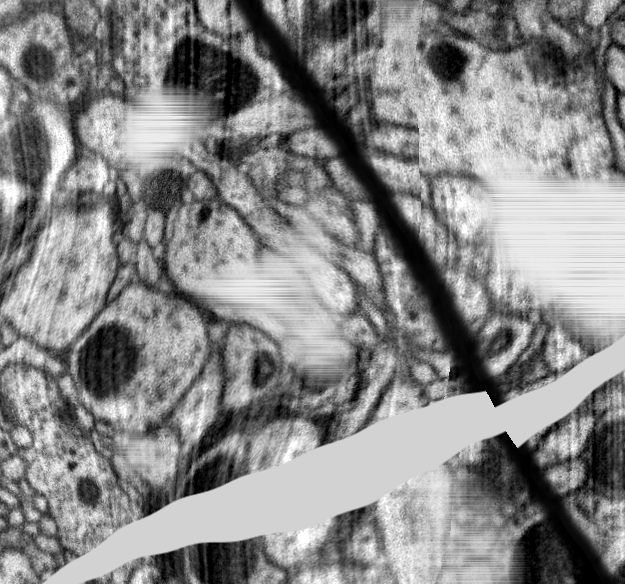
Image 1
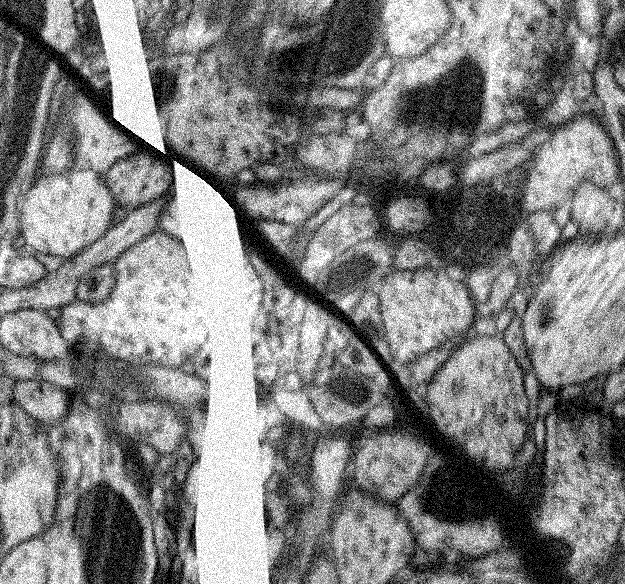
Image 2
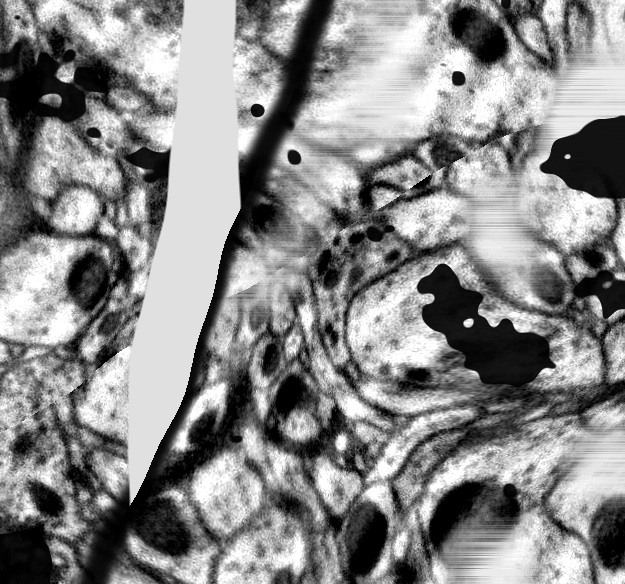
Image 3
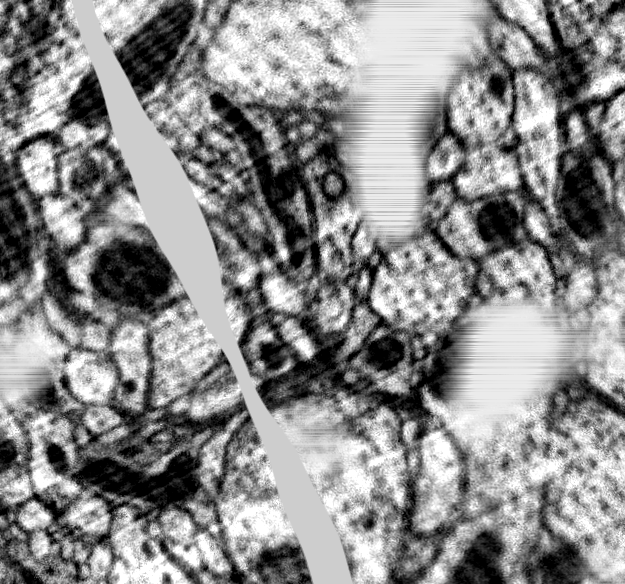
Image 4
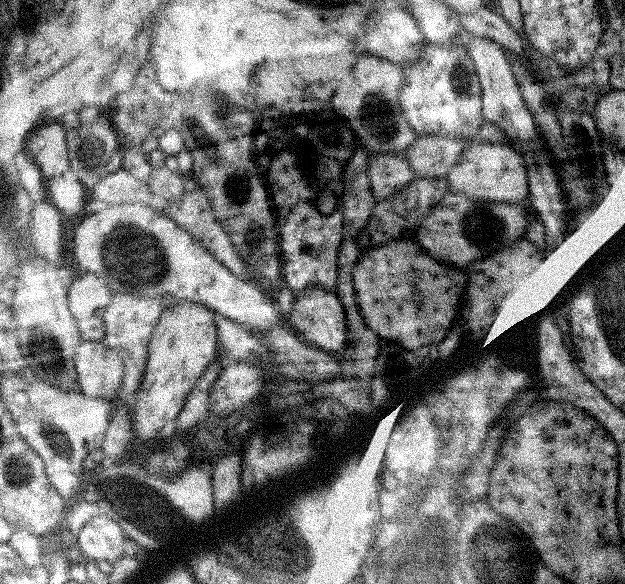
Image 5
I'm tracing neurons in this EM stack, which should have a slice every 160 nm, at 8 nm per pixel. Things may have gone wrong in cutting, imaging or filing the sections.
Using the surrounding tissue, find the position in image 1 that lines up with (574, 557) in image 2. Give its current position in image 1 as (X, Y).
(65, 490)

